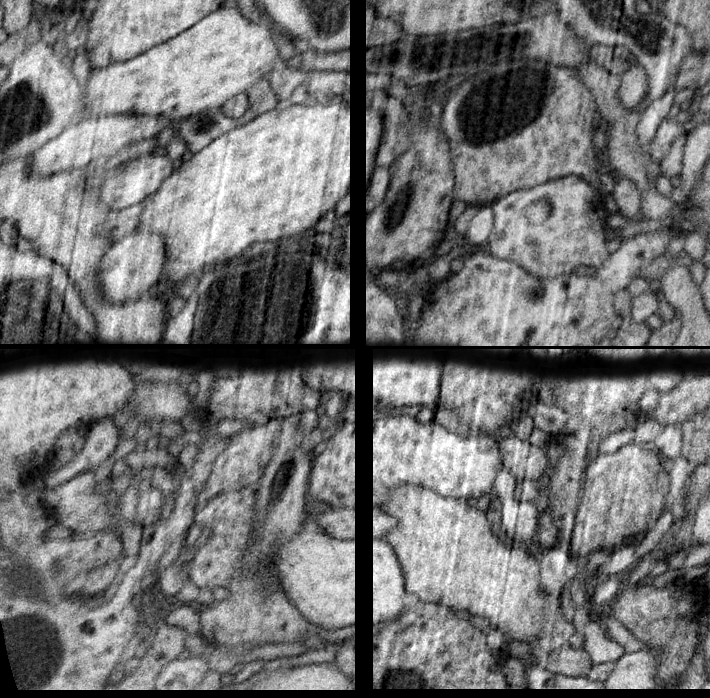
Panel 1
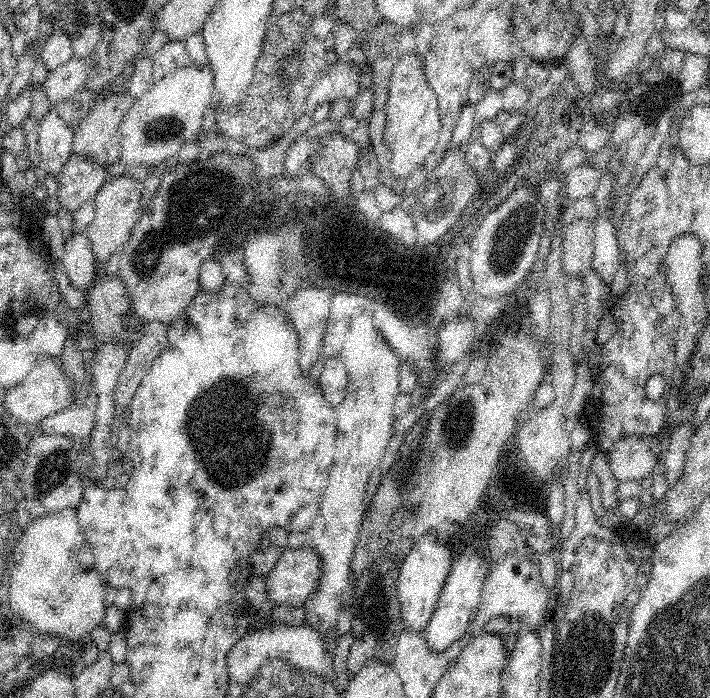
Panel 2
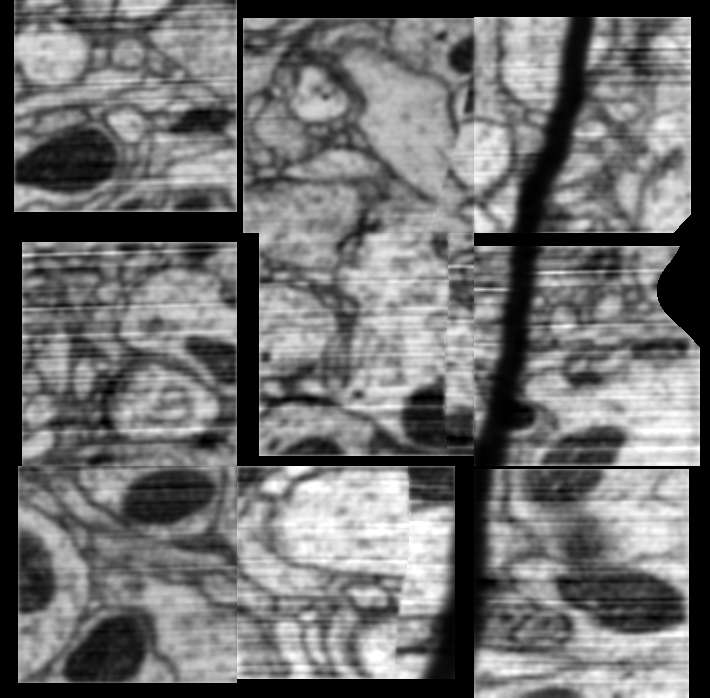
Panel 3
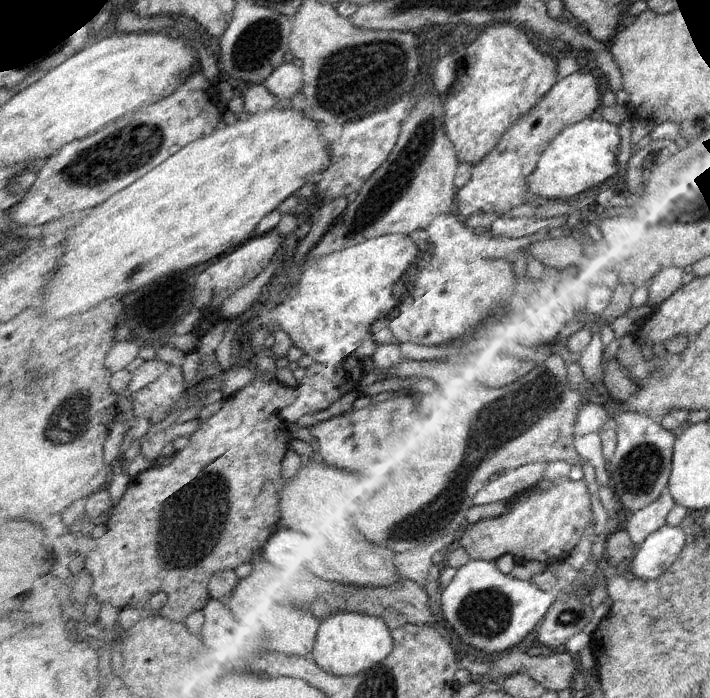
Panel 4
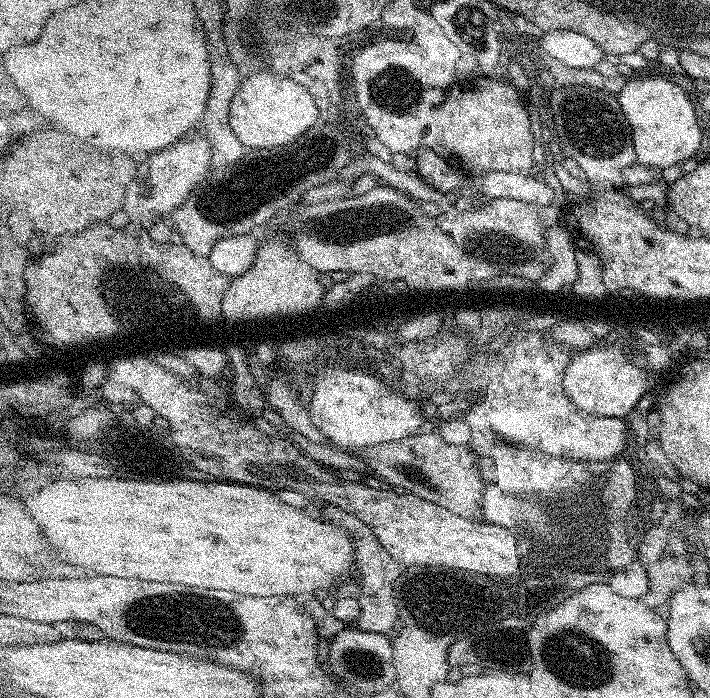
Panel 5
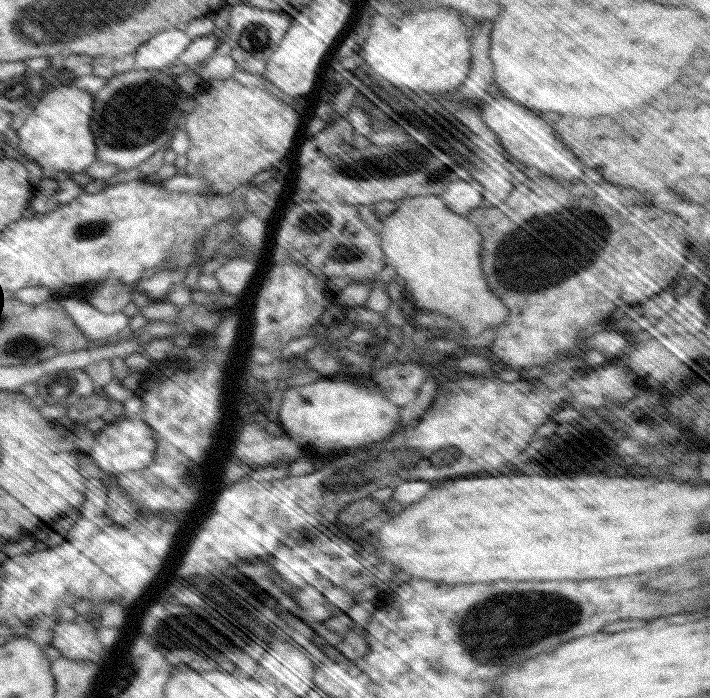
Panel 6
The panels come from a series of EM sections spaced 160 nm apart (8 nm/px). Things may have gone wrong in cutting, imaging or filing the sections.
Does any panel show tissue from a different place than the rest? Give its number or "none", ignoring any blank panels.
2

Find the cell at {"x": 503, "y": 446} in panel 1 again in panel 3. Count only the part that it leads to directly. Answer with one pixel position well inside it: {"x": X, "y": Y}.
{"x": 276, "y": 131}

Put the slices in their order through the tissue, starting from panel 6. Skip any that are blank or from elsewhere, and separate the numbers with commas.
6, 5, 4, 3, 1

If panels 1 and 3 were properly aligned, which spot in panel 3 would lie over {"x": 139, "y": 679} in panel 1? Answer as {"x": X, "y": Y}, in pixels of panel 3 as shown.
{"x": 637, "y": 148}

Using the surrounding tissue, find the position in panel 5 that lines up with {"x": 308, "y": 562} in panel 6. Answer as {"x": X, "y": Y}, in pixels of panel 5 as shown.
{"x": 384, "y": 572}

